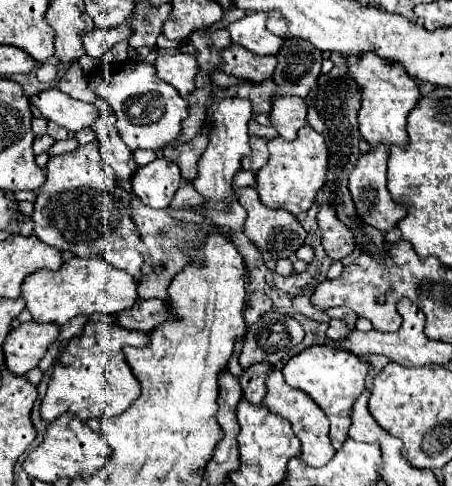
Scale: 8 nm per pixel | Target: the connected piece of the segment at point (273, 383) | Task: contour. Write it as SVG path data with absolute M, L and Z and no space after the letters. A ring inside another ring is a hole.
M271 369L267 373L265 385L267 385L267 395L263 397L263 405L269 411L291 421L295 435L301 439L301 459L311 467L323 467L325 463L329 463L329 459L335 455L335 449L333 449L331 437L329 437L329 421L327 421L325 413L321 411L321 407L317 403L313 403L313 399L309 395L305 395L303 391L287 385L283 379L283 373L279 369Z

